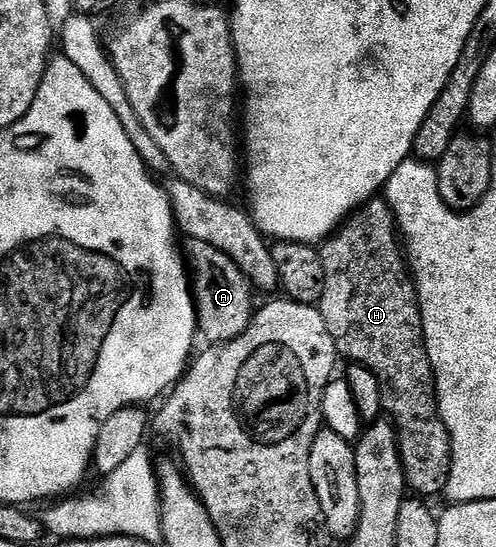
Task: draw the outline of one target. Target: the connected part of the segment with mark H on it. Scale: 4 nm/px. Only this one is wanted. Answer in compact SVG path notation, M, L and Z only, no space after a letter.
M374 197L365 206L357 208L334 234L320 244L319 250L325 278L319 310L323 321L327 321L327 333L331 333L335 341L337 354L344 358L346 355L349 363L357 363L375 373L383 393L383 412L397 428L406 488L417 497L440 496L447 481L454 478L455 452L451 449L447 425L443 425L443 417L439 413L435 373L425 348L417 287L413 284L397 216L383 197Z

